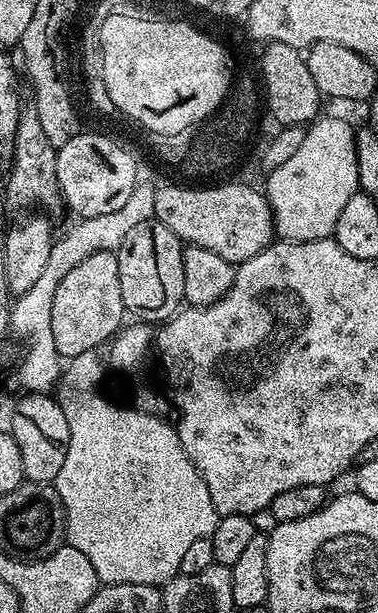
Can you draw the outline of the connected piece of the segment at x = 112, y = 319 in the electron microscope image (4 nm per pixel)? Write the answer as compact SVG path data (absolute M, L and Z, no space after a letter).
M115 251L90 253L90 257L78 261L78 265L62 277L58 289L54 289L50 305L50 333L54 333L54 349L58 349L61 360L67 361L103 348L125 323L126 312L122 285L118 282Z

